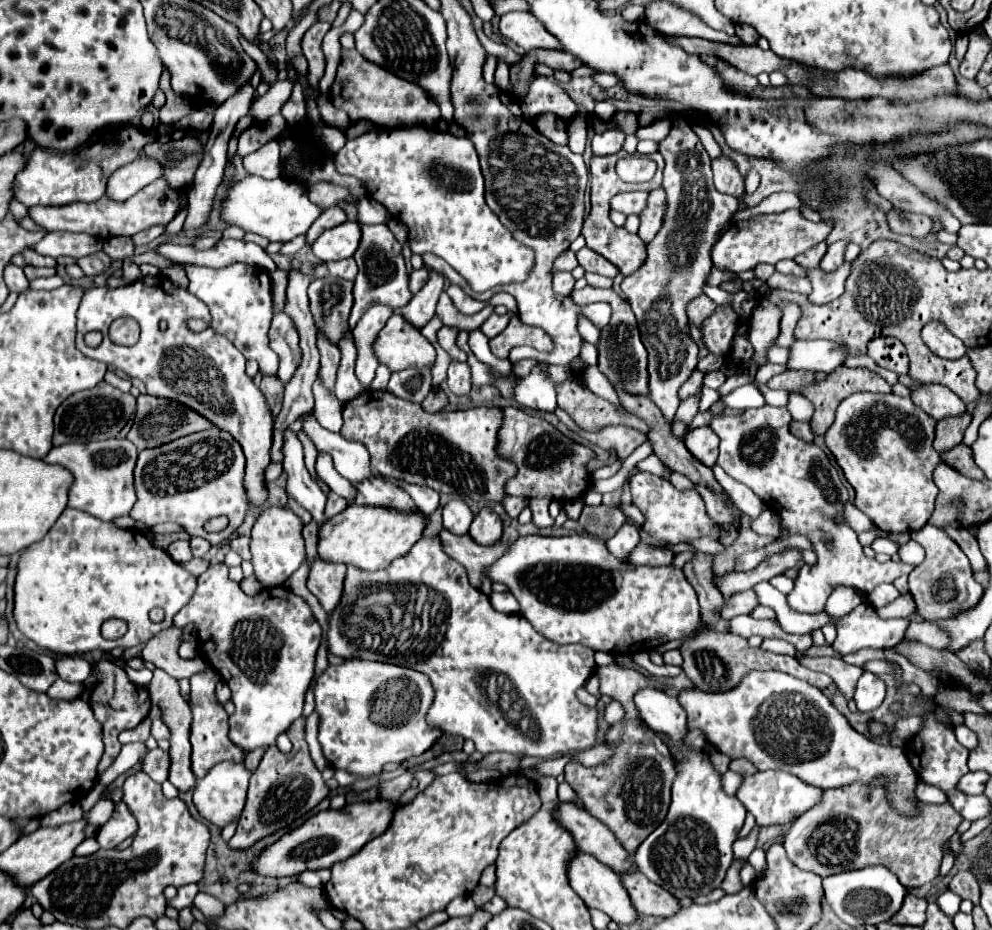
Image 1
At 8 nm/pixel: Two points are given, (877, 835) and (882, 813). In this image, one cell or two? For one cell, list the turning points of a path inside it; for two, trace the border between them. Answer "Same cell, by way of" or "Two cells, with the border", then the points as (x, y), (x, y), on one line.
Same cell, by way of (872, 822)

